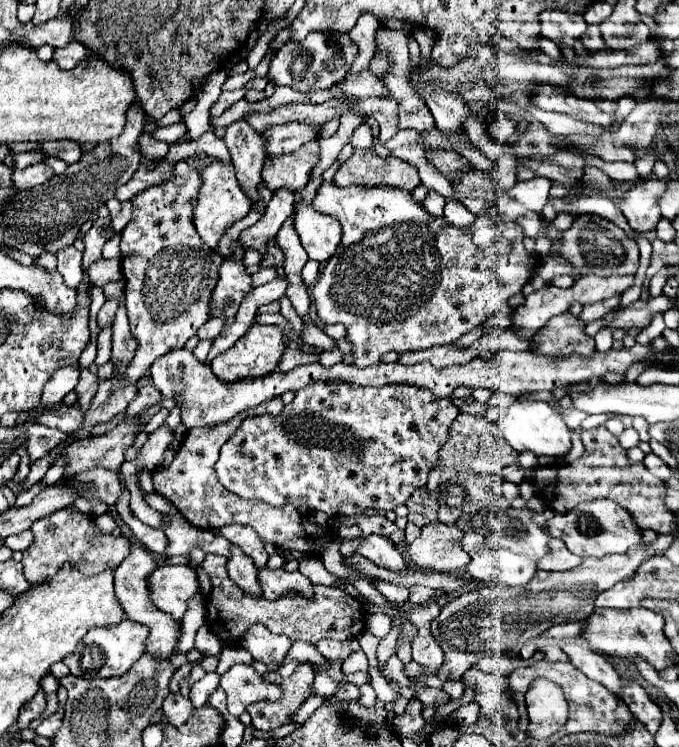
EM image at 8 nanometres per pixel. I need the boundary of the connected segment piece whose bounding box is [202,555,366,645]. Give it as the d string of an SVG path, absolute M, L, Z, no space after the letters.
M206 555L202 561L204 571L208 571L212 579L212 591L208 595L208 613L206 623L212 627L212 633L226 645L238 643L244 633L254 625L266 625L272 633L288 635L292 641L320 641L320 639L352 639L366 625L364 607L342 589L326 585L314 585L314 599L308 601L302 595L288 593L276 601L266 601L264 597L250 597L242 593L242 589L230 581L226 573L226 557L222 555Z

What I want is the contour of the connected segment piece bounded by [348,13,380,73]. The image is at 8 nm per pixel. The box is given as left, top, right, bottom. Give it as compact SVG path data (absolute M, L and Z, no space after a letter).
M362 13L360 21L356 21L354 29L348 33L350 39L360 47L360 53L358 53L358 57L356 57L350 73L362 71L362 69L368 67L368 63L372 61L374 51L376 51L374 33L376 33L378 27L380 27L380 21L376 21L376 17L372 17L370 13Z

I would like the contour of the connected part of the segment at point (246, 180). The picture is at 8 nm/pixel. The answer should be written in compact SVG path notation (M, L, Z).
M242 117L234 121L226 129L226 147L230 149L232 163L236 167L236 177L240 179L242 189L250 195L250 199L256 203L258 201L258 185L260 185L260 169L264 167L264 143L262 137L256 135L252 125Z

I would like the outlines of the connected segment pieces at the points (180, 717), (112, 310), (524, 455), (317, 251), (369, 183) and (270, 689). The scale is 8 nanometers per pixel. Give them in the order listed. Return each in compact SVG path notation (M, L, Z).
M170 693L166 699L164 699L164 717L170 725L182 725L194 711L192 703L188 697L184 697L182 693Z
M106 299L104 307L98 311L98 325L100 325L100 329L106 329L106 327L114 325L116 309L118 309L118 303L114 299Z
M528 451L521 452L519 456L519 465L525 470L534 470L539 466L538 457Z
M308 201L296 203L294 229L308 257L320 263L328 261L334 255L342 237L340 223L334 217L312 209L312 203Z
M356 149L354 155L342 163L334 175L336 187L364 185L364 187L398 187L412 191L420 185L418 169L398 157L382 159L374 149Z
M234 665L222 679L220 687L228 695L228 711L234 717L240 717L248 705L258 701L278 701L282 685L266 681L252 665Z

